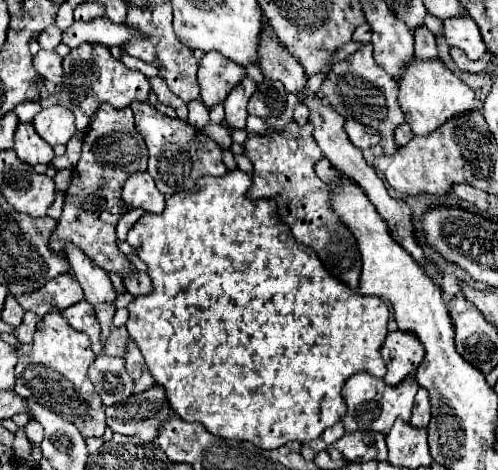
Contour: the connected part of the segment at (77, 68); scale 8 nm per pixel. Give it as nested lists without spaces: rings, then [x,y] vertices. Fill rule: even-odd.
[[[80,44],[78,48],[70,50],[70,54],[64,58],[64,76],[62,76],[60,90],[68,92],[70,104],[78,106],[92,120],[96,114],[96,108],[102,102],[108,102],[116,110],[126,108],[132,102],[146,102],[150,94],[150,84],[142,72],[130,70],[120,60],[112,58],[106,46]]]

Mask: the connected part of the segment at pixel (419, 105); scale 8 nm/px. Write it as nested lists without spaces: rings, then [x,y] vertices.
[[[414,58],[406,68],[404,76],[398,78],[400,84],[400,106],[406,114],[406,122],[410,124],[416,136],[426,136],[446,124],[450,118],[458,118],[470,114],[474,110],[482,110],[482,100],[476,98],[474,90],[468,88],[456,74],[452,74],[442,60],[418,60]]]

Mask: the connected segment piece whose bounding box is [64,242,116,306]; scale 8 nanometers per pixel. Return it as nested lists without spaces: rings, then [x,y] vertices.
[[[72,242],[64,244],[64,252],[70,260],[70,266],[72,266],[76,280],[82,284],[82,288],[86,292],[86,300],[94,306],[102,304],[102,302],[112,304],[116,298],[116,290],[114,290],[108,274],[100,266],[90,262],[88,256]]]

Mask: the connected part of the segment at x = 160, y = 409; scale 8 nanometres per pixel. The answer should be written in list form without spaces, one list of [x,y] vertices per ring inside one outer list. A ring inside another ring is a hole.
[[[152,386],[142,394],[132,394],[130,400],[106,408],[106,426],[114,434],[134,436],[142,442],[152,442],[158,424],[170,416],[166,394]]]

